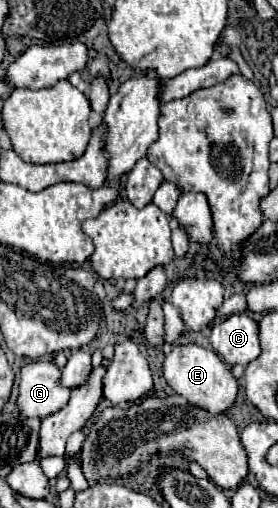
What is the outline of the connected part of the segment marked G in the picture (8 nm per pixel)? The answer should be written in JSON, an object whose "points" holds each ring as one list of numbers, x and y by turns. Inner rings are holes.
{"points":[[51,360,29,362,19,374,19,410,27,418,47,418,69,402,71,390,61,386,61,370]]}

